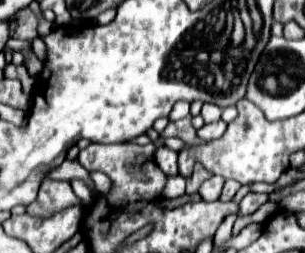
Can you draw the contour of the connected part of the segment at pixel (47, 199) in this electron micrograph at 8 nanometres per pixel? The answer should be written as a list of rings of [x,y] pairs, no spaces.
[[[44,179],[40,185],[38,199],[28,207],[28,213],[46,217],[46,215],[52,215],[52,211],[60,211],[60,209],[76,205],[76,203],[80,203],[80,199],[74,195],[70,183]]]

